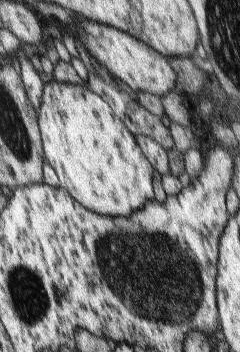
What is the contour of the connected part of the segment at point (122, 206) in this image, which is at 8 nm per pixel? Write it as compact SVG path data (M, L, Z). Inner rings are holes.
M54 80L46 82L44 105L39 109L39 113L47 159L57 172L61 186L72 193L82 205L88 206L88 209L100 215L132 218L136 212L144 209L146 204L157 199L155 189L157 169L140 145L139 138L132 133L127 122L116 113L107 98L88 86Z

